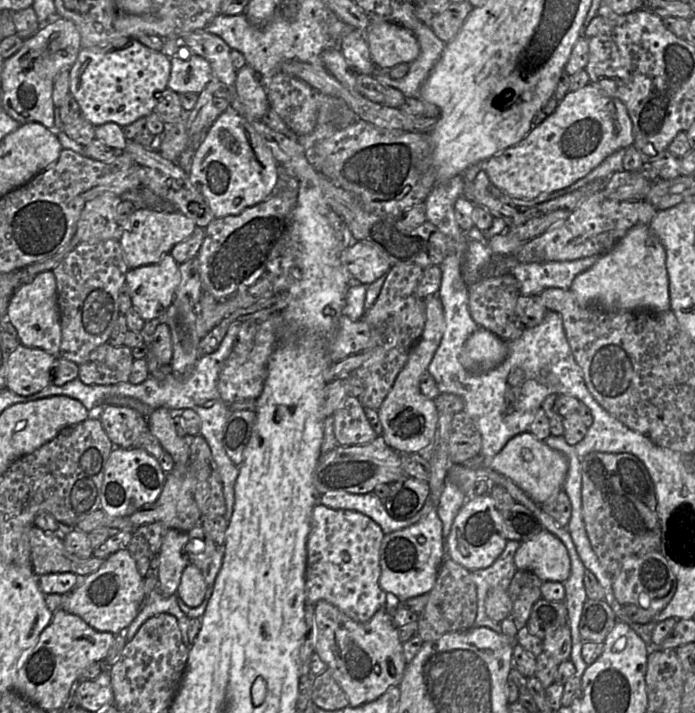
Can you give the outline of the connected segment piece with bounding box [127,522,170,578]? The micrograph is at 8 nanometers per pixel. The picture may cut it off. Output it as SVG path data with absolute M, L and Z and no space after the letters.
M162 522L144 524L135 528L127 549L135 559L142 577L145 578L152 560L157 558L169 529Z

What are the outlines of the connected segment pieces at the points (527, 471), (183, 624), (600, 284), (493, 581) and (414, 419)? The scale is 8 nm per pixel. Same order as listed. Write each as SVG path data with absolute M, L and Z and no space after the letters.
M526 431L512 437L495 456L486 457L479 454L462 465L472 469L490 468L497 471L510 478L535 503L543 504L548 499L554 499L563 489L569 462L565 454L552 449L545 441L537 439L530 431Z
M158 588L149 593L146 597L144 604L142 605L137 617L128 626L125 631L125 637L127 642L132 640L139 628L151 617L160 613L168 613L175 616L178 620L178 624L181 630L183 642L191 647L188 628L190 619L179 607L178 595L173 594L170 596L162 595Z
M636 225L589 269L579 273L570 291L581 305L593 305L608 312L670 309L666 251L649 225Z
M507 540L506 546L495 562L485 569L473 570L471 577L476 584L477 590L477 615L473 627L487 627L492 631L503 634L500 623L491 620L485 610L487 593L494 587L502 587L508 590L509 585L518 570L514 556L521 542Z
M438 294L427 296L426 324L422 337L411 349L406 365L397 376L378 413L383 426L383 437L387 444L399 453L418 453L434 440L439 412L433 399L424 396L420 380L441 343L445 331L443 304Z

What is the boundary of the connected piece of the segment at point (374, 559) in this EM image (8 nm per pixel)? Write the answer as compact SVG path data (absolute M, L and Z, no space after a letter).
M317 503L312 511L311 530L306 544L306 604L326 600L351 619L364 623L384 606L391 597L380 586L380 548L384 538L381 527L370 517L353 510L333 509Z

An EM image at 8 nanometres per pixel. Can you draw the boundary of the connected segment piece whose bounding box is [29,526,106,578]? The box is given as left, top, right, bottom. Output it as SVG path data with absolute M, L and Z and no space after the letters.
M36 526L30 529L29 541L33 571L38 576L72 572L80 578L85 578L97 571L106 558L91 556L84 559L68 552L63 543L64 534L45 532Z

